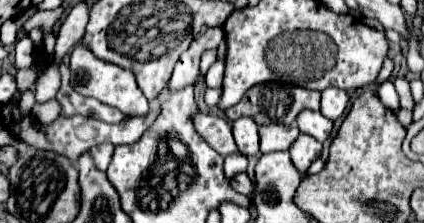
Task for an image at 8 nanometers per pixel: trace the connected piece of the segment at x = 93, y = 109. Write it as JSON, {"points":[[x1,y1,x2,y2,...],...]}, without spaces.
{"points":[[61,62,59,64,59,72,61,72,61,88,57,94,57,102,61,104,61,116,93,116,97,120,109,122,109,124,117,124,125,118,125,114,121,114,121,110,105,106,103,102,97,102,95,98,85,98,81,94,77,94,71,84,69,84,69,68]]}

